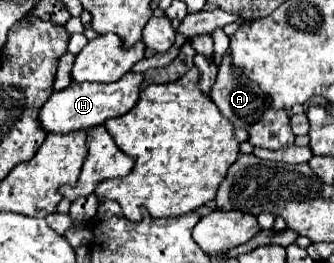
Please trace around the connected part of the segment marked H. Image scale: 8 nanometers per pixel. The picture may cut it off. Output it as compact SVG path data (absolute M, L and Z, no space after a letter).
M125 73L119 81L107 85L91 85L91 83L77 83L69 85L63 91L55 91L49 101L43 105L39 113L39 121L47 133L71 133L85 127L103 125L111 117L121 117L135 107L139 101L143 83L143 73Z

